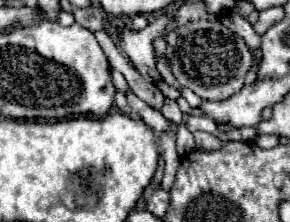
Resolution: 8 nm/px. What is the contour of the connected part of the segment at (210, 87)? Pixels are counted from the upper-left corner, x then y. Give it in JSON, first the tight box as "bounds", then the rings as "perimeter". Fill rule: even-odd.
{"bounds":[167,20,253,100],"perimeter":[[[195,20],[173,28],[167,36],[167,64],[181,86],[193,90],[201,100],[225,100],[245,86],[245,76],[253,64],[253,52],[245,40],[233,34],[219,20]]]}

